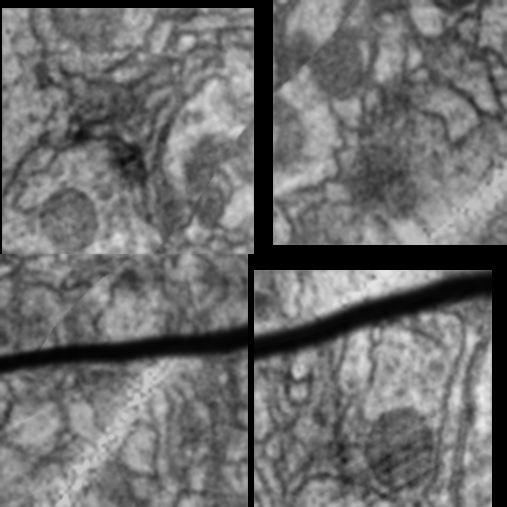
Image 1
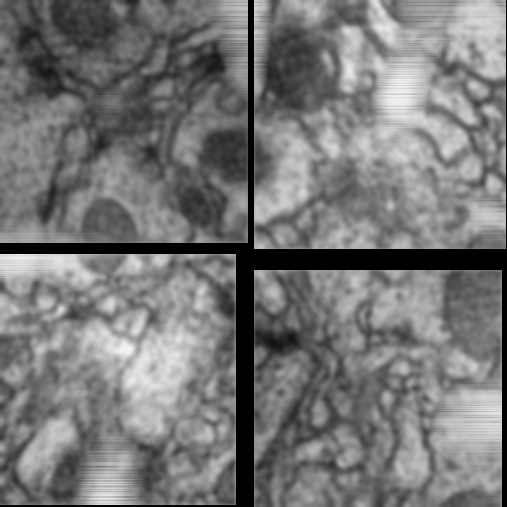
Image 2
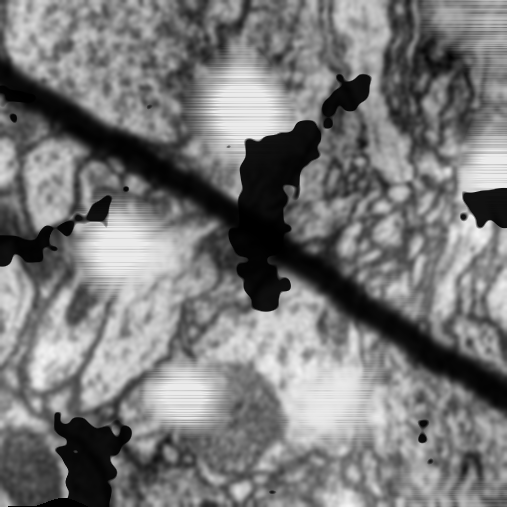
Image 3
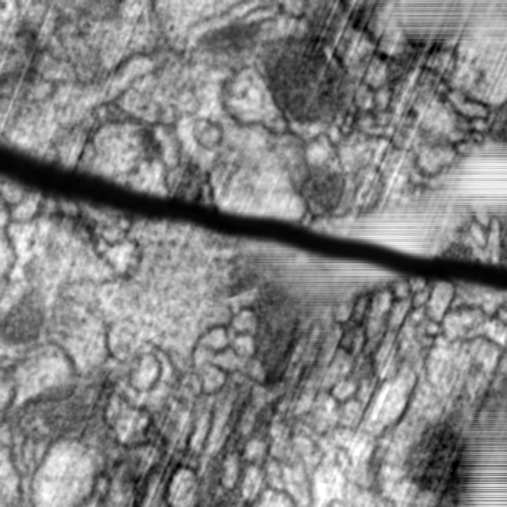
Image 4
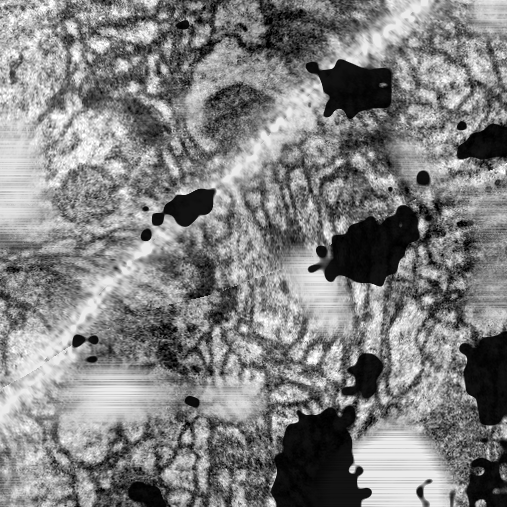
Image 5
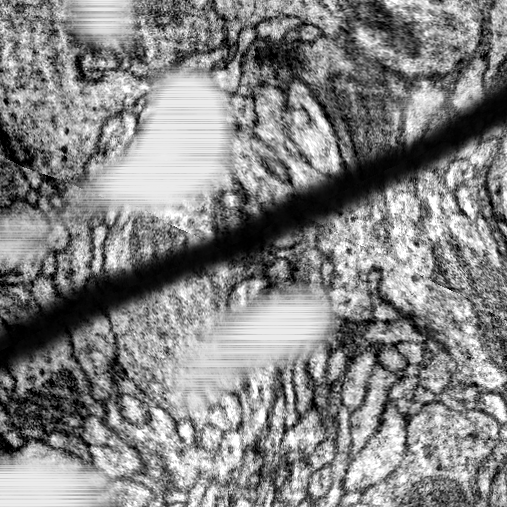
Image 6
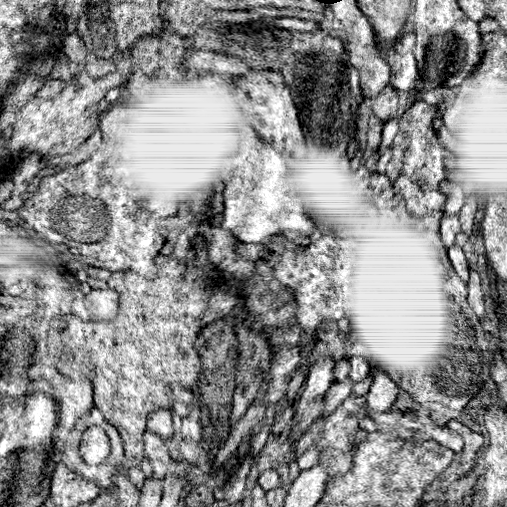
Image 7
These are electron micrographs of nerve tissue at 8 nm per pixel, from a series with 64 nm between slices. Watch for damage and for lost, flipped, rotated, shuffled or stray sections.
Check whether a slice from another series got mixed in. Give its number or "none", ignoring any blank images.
3

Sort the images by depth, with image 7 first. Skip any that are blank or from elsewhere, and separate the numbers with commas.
7, 4, 6, 2, 1, 5

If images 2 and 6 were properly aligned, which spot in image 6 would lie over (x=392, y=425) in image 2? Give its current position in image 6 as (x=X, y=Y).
(x=373, y=409)

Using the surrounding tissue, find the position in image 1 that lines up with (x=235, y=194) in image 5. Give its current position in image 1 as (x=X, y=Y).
(x=223, y=243)

